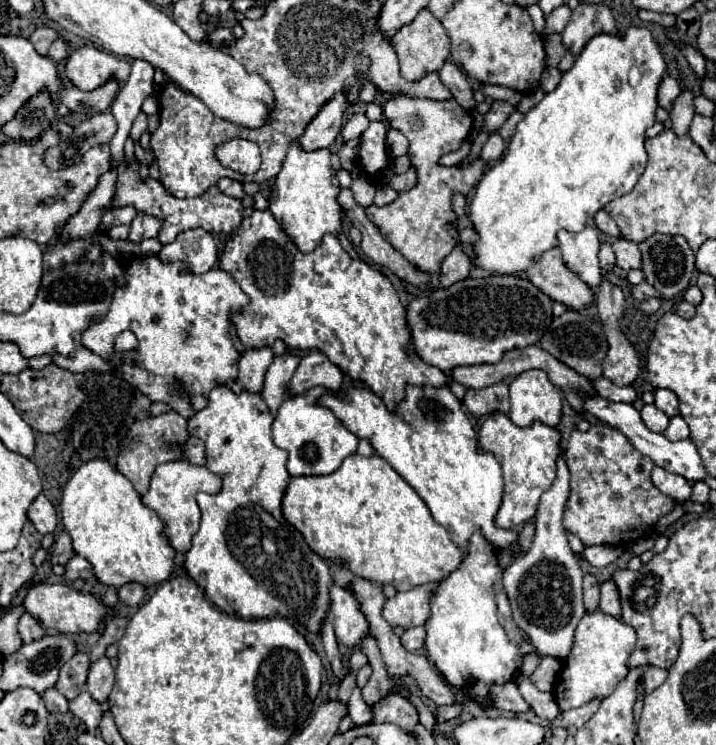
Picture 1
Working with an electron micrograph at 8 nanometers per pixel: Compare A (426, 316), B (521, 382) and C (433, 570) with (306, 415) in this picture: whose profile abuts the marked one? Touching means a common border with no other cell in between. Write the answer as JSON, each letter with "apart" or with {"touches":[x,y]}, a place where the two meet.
{"A":"apart","B":"apart","C":{"touches":[324,474]}}

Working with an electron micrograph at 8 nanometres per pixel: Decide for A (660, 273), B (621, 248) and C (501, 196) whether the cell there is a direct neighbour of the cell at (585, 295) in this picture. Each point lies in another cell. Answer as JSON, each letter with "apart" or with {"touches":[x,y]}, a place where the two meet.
{"A":"apart","B":"apart","C":{"touches":[539,258]}}

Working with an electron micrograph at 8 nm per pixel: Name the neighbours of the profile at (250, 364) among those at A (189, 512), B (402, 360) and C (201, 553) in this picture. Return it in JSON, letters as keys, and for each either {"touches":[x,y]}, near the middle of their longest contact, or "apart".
{"A":"apart","B":{"touches":[259,347]},"C":{"touches":[241,391]}}

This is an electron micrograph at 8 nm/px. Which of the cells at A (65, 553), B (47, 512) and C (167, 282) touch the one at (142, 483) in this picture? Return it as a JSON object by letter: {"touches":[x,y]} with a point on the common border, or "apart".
{"A":"apart","B":"apart","C":{"touches":[179,413]}}

